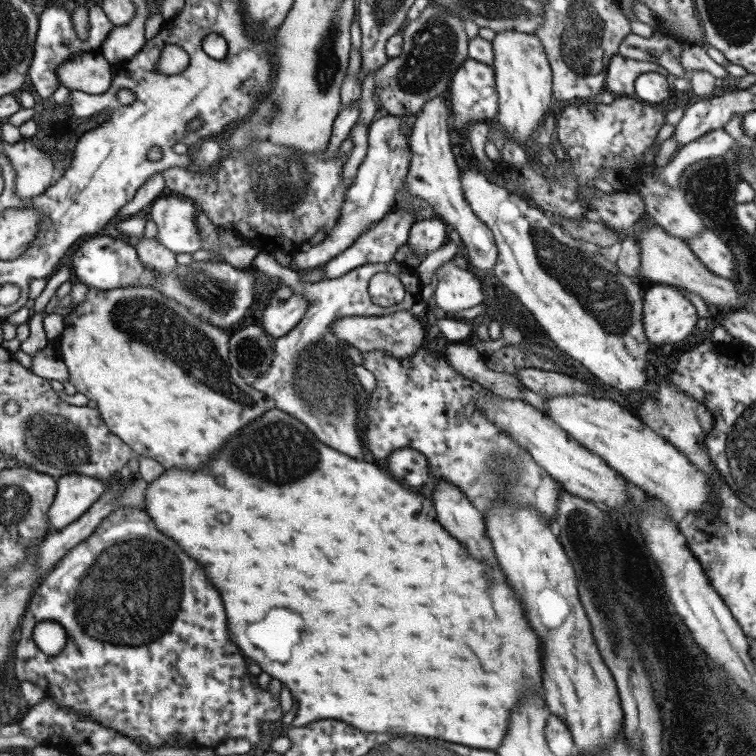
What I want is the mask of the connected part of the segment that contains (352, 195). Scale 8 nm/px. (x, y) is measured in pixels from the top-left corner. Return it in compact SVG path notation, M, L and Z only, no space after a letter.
M395 115L386 116L371 123L368 129L368 146L366 156L359 164L353 185L347 190L347 195L341 210L341 218L333 231L320 243L302 244L291 253L293 268L302 274L307 270L323 267L329 260L338 256L343 250L350 248L354 241L366 230L372 228L395 204L395 195L403 186L411 163L409 138L403 131L402 120Z

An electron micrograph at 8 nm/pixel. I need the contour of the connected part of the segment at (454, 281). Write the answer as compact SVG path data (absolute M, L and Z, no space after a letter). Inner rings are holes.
M453 259L437 268L438 286L434 290L434 300L448 317L458 317L458 313L482 304L482 279L472 270L460 268Z

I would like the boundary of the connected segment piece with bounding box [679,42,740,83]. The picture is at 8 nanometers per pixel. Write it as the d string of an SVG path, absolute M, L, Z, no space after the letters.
M681 43L679 61L682 68L690 74L691 70L706 70L718 79L730 78L732 82L736 83L740 80L739 77L730 76L721 64L712 60L701 44Z

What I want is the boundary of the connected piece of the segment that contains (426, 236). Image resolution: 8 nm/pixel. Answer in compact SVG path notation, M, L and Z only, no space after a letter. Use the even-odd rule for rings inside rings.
M438 217L416 221L409 232L407 242L417 257L438 250L447 239L446 223Z

